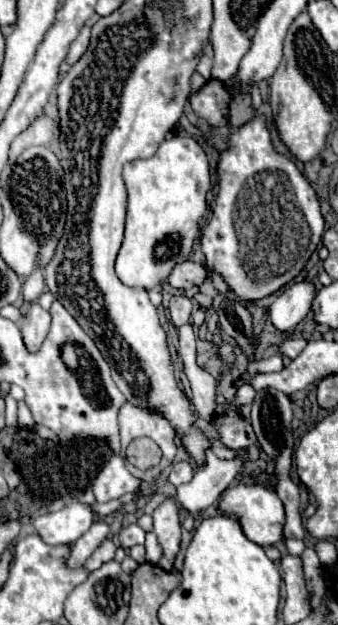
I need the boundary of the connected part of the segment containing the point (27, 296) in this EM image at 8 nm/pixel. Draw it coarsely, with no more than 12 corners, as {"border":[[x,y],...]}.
{"border":[[37,267],[23,283],[23,299],[37,301],[45,291],[43,269]]}

